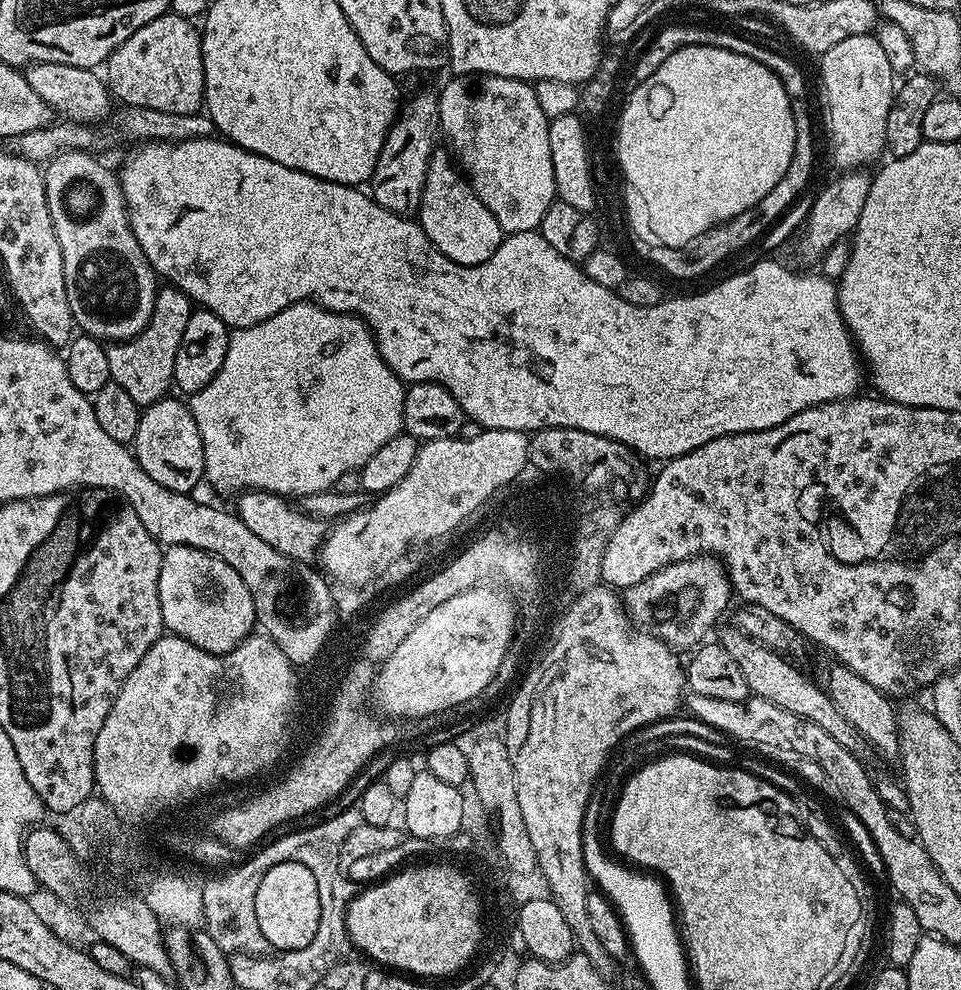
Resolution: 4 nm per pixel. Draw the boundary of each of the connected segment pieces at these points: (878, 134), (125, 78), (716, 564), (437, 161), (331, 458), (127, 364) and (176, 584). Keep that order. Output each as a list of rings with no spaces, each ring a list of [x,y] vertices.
[[[866,35],[843,39],[838,45],[819,57],[820,62],[820,104],[824,107],[824,132],[832,143],[832,160],[840,170],[860,170],[871,160],[885,151],[886,122],[890,114],[894,93],[894,73],[886,50],[878,42],[876,35]]]
[[[167,11],[163,16],[154,18],[154,22],[146,22],[122,46],[118,46],[106,61],[106,83],[111,95],[121,105],[129,108],[153,108],[166,110],[166,114],[194,114],[204,108],[204,67],[202,66],[202,35],[187,16],[180,16],[174,11]]]
[[[713,555],[691,556],[682,562],[674,562],[662,570],[650,574],[650,578],[642,578],[642,582],[625,588],[622,592],[622,603],[633,625],[651,632],[653,636],[663,640],[673,650],[695,649],[707,637],[704,635],[715,626],[716,619],[727,610],[731,600],[734,600],[732,583],[728,580],[724,563]]]
[[[443,151],[433,152],[428,160],[428,177],[418,213],[419,223],[428,235],[428,240],[442,254],[446,254],[446,258],[459,264],[481,264],[491,258],[494,250],[498,250],[506,233],[498,226],[498,218],[490,214],[471,184],[454,167],[449,153]]]
[[[305,302],[291,304],[286,310],[274,314],[274,318],[266,318],[266,322],[237,328],[229,335],[226,346],[226,358],[222,362],[222,370],[214,374],[214,378],[202,390],[191,393],[190,407],[194,414],[194,422],[198,422],[198,434],[202,434],[202,450],[204,451],[204,474],[207,483],[212,483],[220,492],[239,494],[245,490],[257,492],[276,492],[285,498],[299,498],[306,494],[318,494],[335,489],[338,478],[347,472],[360,469],[390,438],[404,431],[404,393],[406,385],[390,370],[390,366],[380,357],[376,340],[368,325],[358,316],[346,312],[330,312],[318,304]]]
[[[164,286],[156,293],[154,314],[143,330],[129,340],[118,340],[107,345],[110,358],[111,383],[120,384],[130,398],[141,409],[149,408],[154,402],[169,395],[174,384],[174,358],[178,358],[178,346],[182,343],[182,333],[194,305],[185,292]]]
[[[171,546],[163,553],[162,566],[158,574],[158,602],[162,606],[162,622],[171,635],[182,638],[186,642],[190,642],[194,646],[214,654],[222,654],[223,652],[234,650],[244,639],[253,635],[254,629],[257,627],[256,607],[250,598],[250,590],[246,586],[246,582],[242,582],[242,578],[238,578],[238,570],[234,570],[234,566],[226,566],[226,562],[222,558],[218,558],[213,552],[203,552],[190,546]]]

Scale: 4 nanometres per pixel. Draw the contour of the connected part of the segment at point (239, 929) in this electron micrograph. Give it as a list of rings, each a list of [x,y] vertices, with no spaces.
[[[247,858],[219,874],[212,874],[209,880],[203,881],[204,902],[203,927],[218,942],[218,946],[225,954],[245,952],[251,956],[263,956],[269,951],[266,934],[260,932],[258,914],[254,911],[254,898],[258,894],[258,880],[254,880],[254,868]]]

